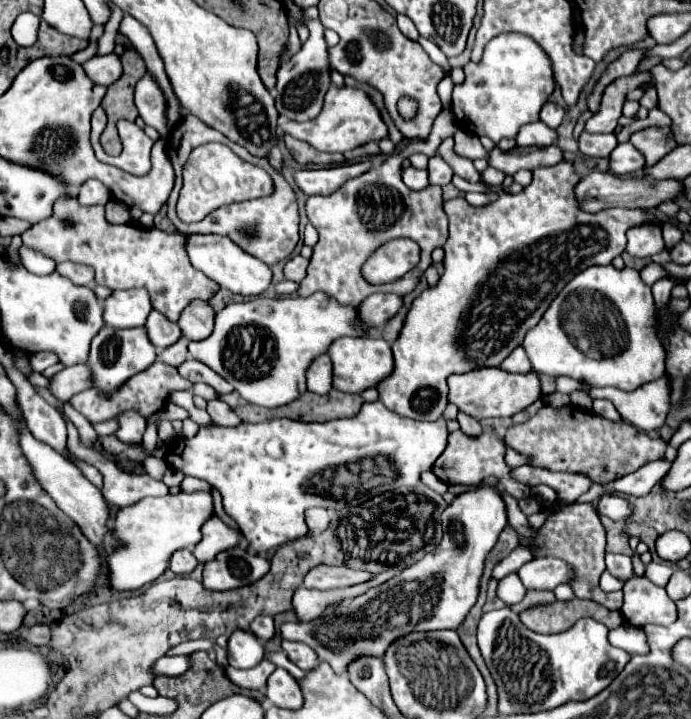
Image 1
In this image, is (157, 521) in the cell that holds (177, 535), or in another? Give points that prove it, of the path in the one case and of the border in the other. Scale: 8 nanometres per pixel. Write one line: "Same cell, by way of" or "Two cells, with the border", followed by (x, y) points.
Same cell, by way of (167, 528)

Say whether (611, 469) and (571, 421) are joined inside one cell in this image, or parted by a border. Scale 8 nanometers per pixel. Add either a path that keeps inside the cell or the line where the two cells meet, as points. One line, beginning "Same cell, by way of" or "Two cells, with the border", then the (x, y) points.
Same cell, by way of (611, 468)

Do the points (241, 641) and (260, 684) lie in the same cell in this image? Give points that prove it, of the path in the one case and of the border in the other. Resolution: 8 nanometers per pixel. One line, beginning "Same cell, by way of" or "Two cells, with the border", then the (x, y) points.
Two cells, with the border (229, 665), (236, 669), (255, 668), (255, 666), (258, 666), (264, 660), (264, 657), (266, 655)

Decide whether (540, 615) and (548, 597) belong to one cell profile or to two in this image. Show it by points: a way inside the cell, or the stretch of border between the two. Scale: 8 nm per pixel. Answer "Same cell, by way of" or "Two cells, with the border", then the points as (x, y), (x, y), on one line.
Two cells, with the border (520, 615), (525, 610), (529, 610), (529, 608), (534, 608), (538, 605), (549, 605), (555, 603), (556, 601)

